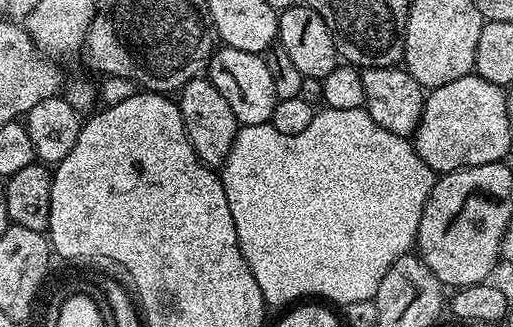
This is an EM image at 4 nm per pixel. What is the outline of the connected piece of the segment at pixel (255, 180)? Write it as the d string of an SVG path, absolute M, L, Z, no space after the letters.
M329 107L316 110L313 121L309 121L307 128L296 135L277 133L277 129L273 129L270 122L248 127L240 126L227 159L223 162L221 178L225 197L229 201L229 213L233 213L233 225L237 225L237 241L241 245L241 253L253 277L257 277L257 289L261 289L264 304L274 308L273 306L279 307L282 303L294 304L296 301L306 300L303 299L306 295L320 295L321 298L328 299L323 300L328 304L340 303L340 305L366 299L374 300L377 285L381 285L381 277L389 273L389 265L393 265L397 257L408 254L415 247L417 229L421 225L421 213L425 209L425 201L429 201L429 193L433 193L437 172L429 169L425 161L421 161L421 157L415 152L414 142L408 136L389 133L389 129L377 125L377 121L373 121L373 117L369 117L369 113L363 107L357 109Z

